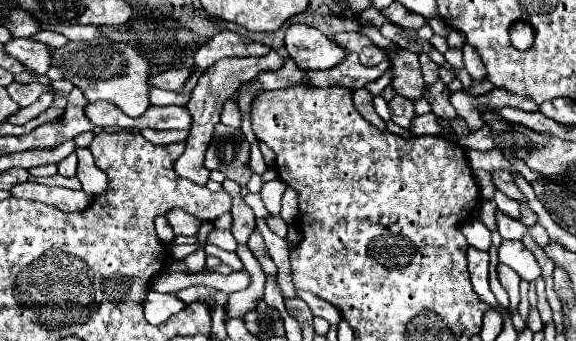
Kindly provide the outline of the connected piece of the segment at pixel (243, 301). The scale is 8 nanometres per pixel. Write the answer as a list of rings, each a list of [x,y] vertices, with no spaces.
[[[238,245],[236,249],[238,257],[240,259],[250,259],[248,263],[248,273],[250,273],[250,285],[244,289],[244,291],[238,291],[238,293],[232,293],[224,305],[226,309],[226,319],[232,319],[232,317],[244,317],[244,313],[248,311],[254,311],[260,301],[264,299],[264,285],[266,285],[266,275],[262,273],[262,267],[260,263],[256,263],[254,255],[248,251],[248,247],[244,245]]]

